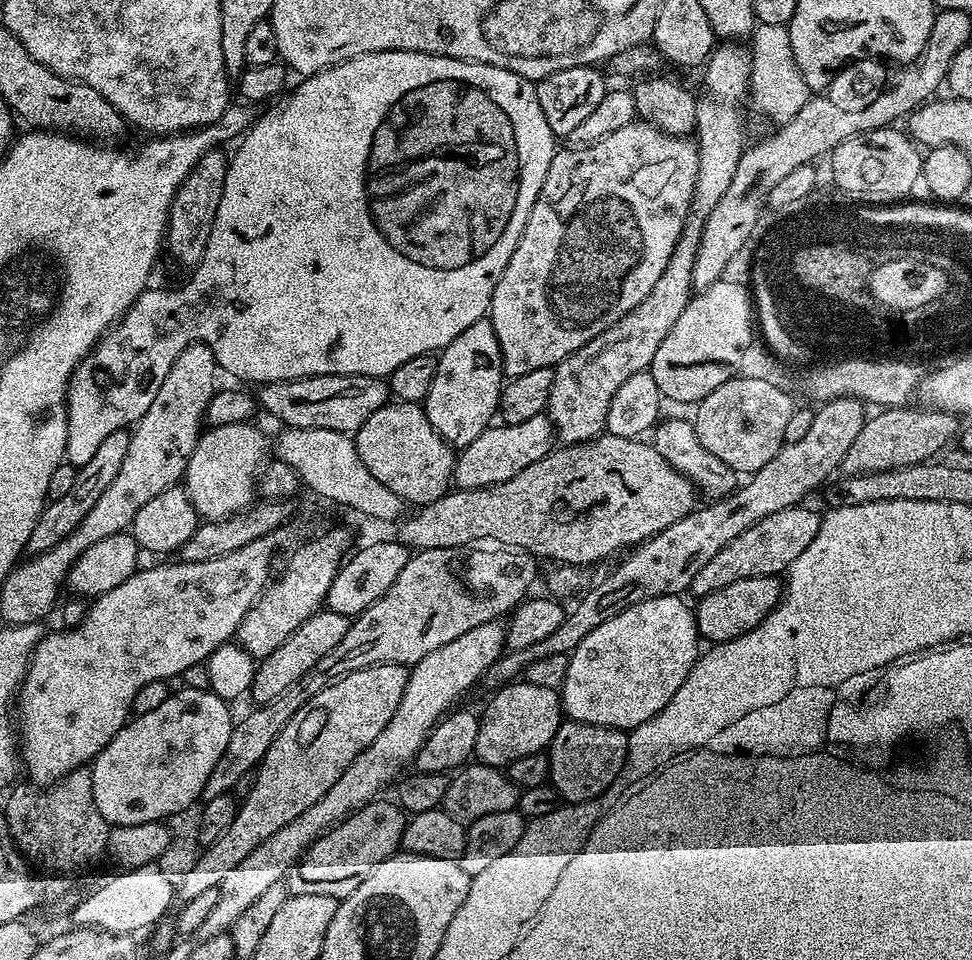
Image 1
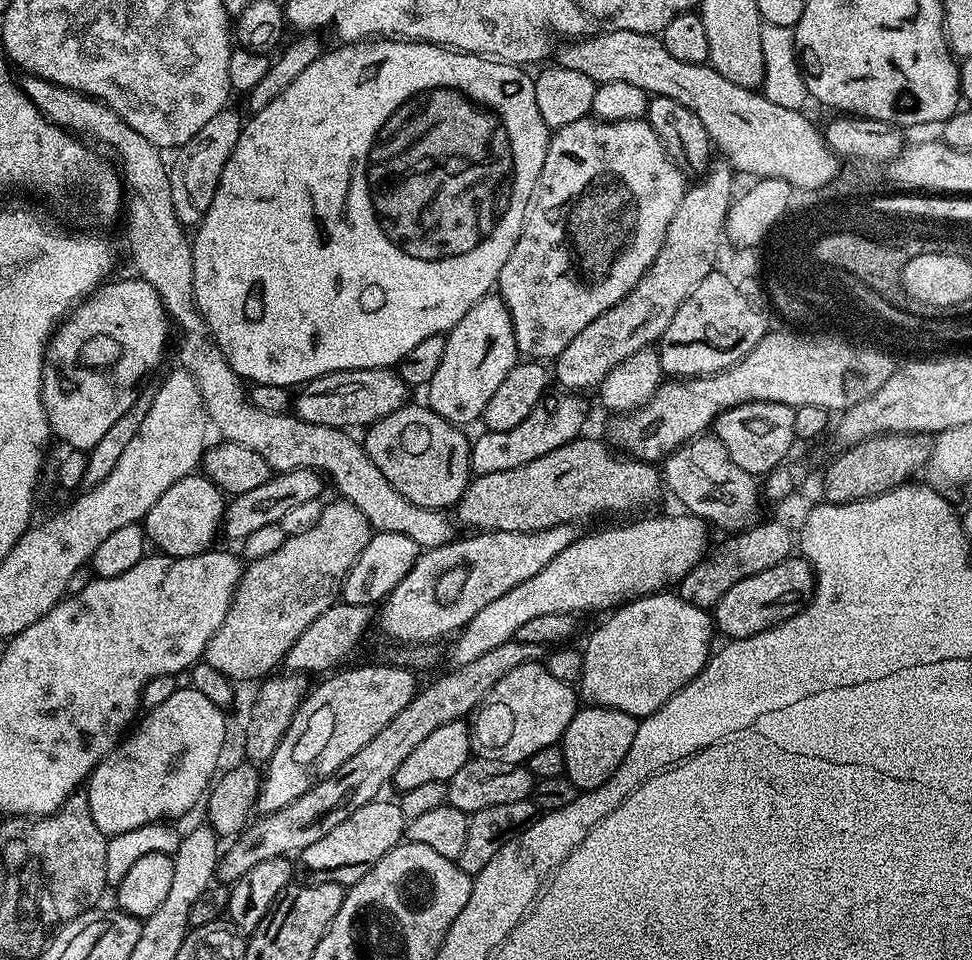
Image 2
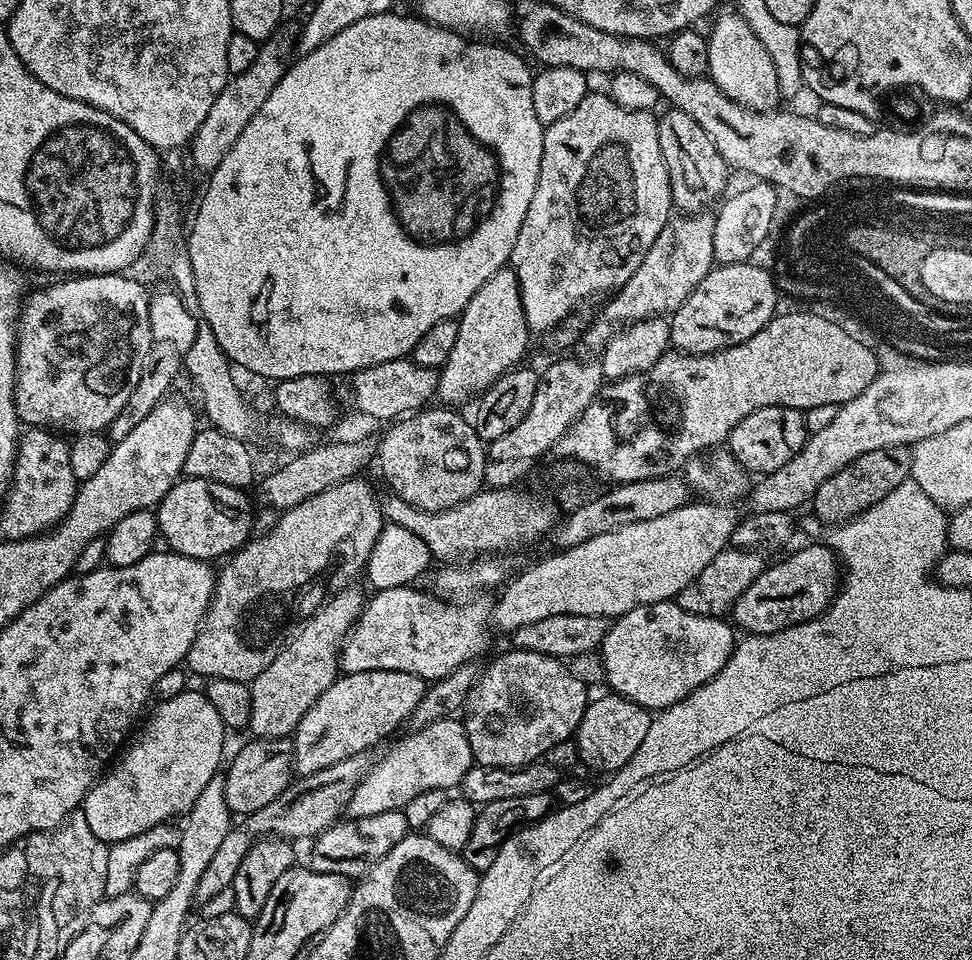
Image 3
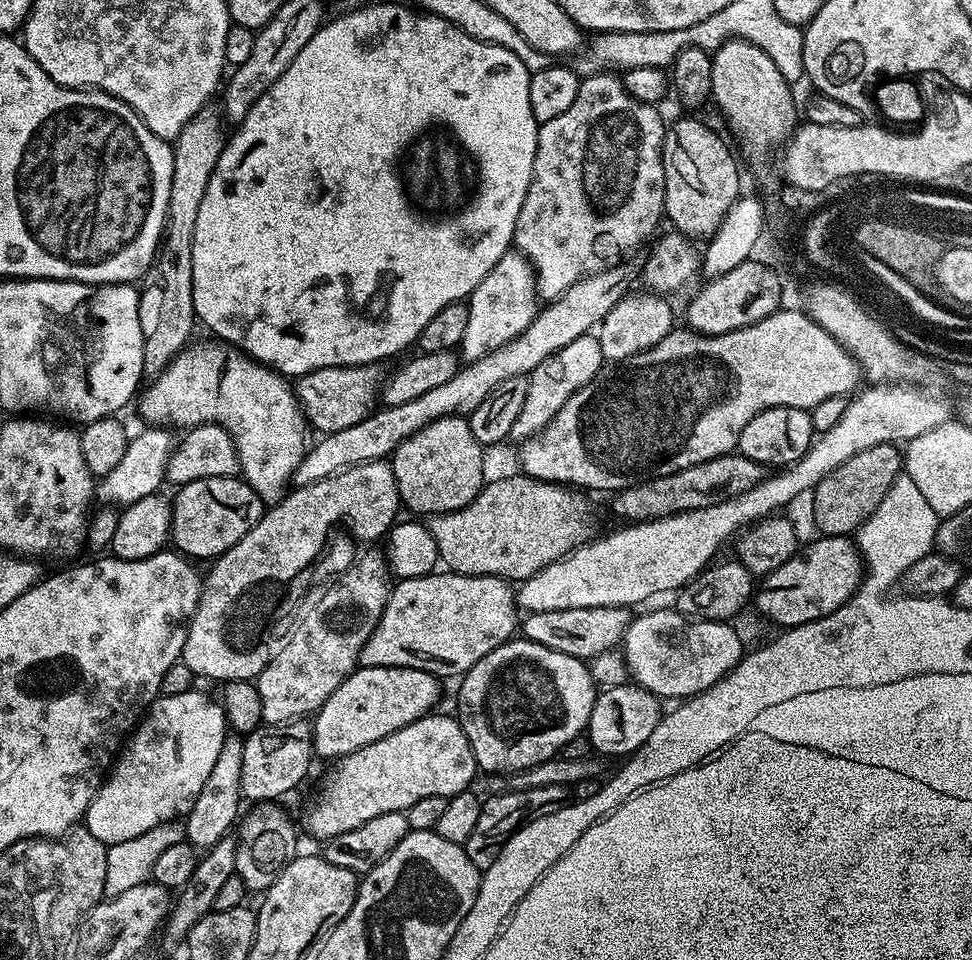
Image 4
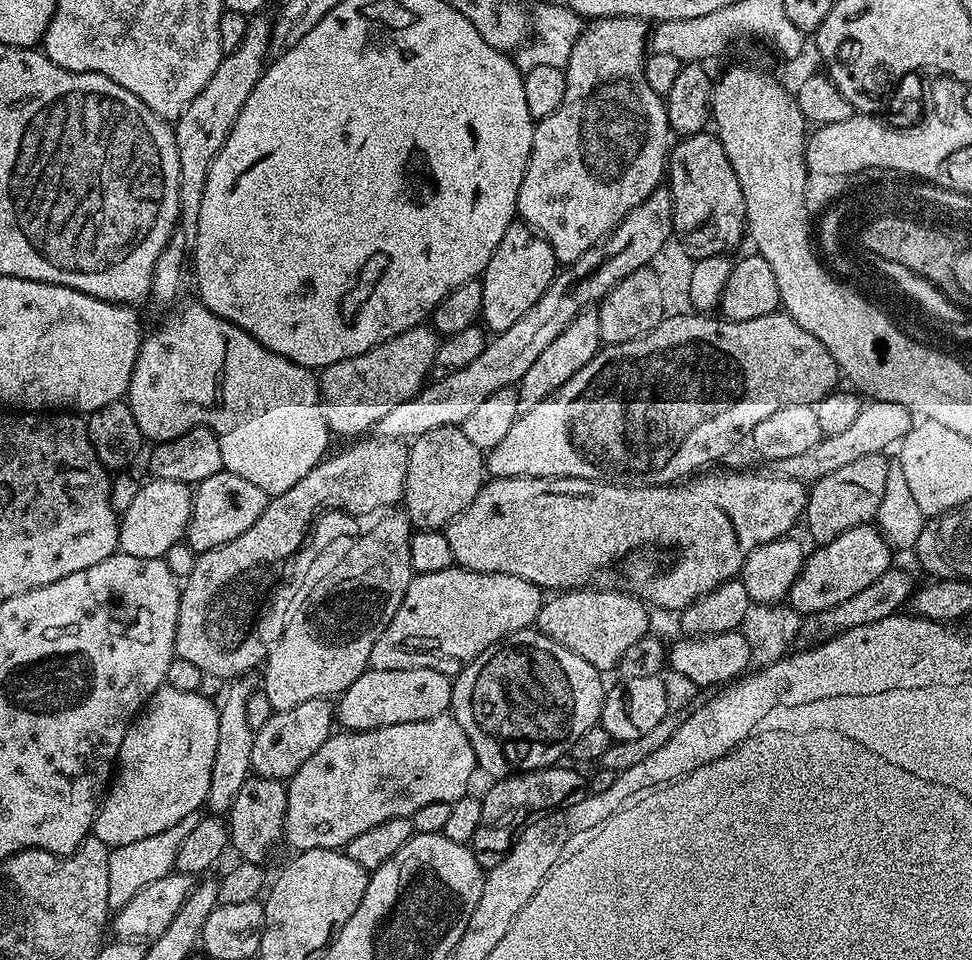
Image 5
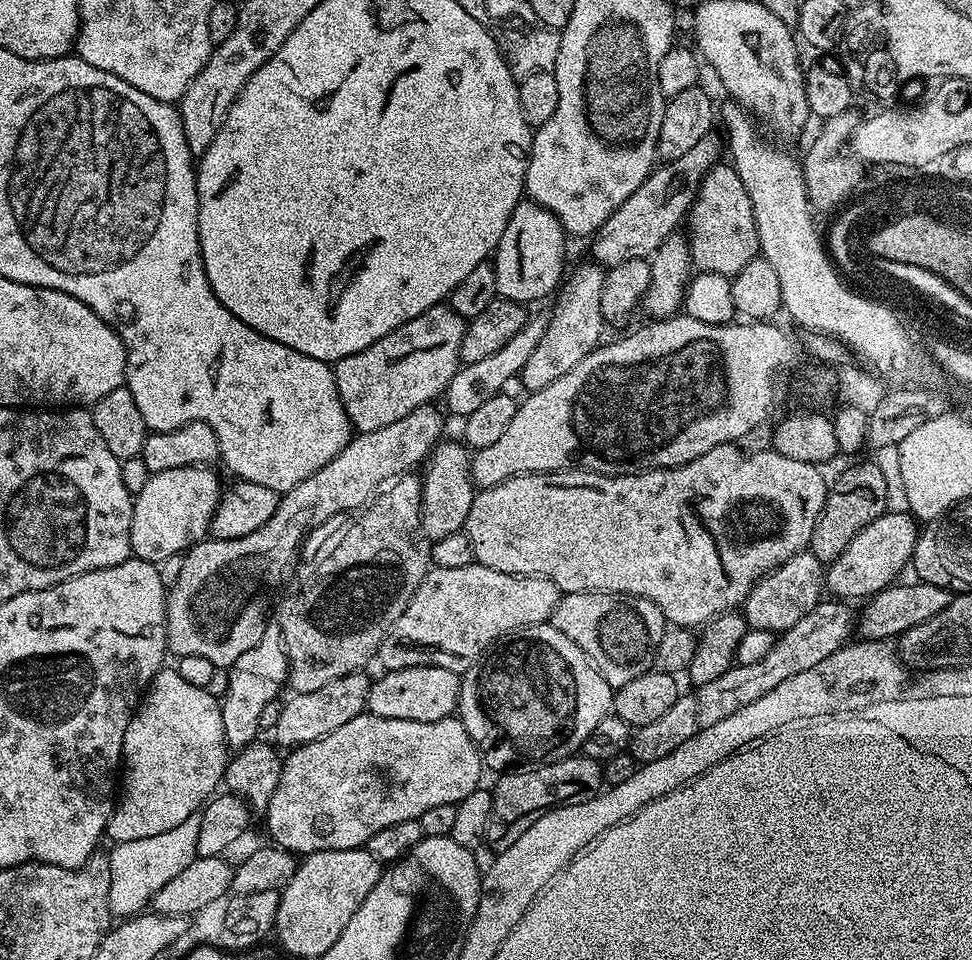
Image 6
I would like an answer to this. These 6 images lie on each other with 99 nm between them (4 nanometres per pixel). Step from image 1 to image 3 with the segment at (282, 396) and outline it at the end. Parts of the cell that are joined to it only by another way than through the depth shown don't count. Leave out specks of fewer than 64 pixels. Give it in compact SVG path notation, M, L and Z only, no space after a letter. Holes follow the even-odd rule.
M401 358L375 364L361 372L351 373L352 404L364 416L372 420L395 422L405 414L421 411L433 399L438 390L440 373L434 368L418 366L410 358Z

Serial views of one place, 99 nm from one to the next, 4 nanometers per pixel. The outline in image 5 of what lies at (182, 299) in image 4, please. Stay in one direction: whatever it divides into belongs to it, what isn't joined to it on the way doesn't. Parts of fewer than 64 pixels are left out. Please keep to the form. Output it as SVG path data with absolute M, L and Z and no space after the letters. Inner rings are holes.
M256 14L246 26L246 34L238 50L227 53L221 59L218 70L214 70L214 78L202 86L198 98L186 106L186 110L174 122L176 145L178 146L178 206L180 218L176 229L172 232L166 247L158 253L154 274L152 275L151 299L160 304L168 304L180 292L184 284L184 263L189 263L190 249L195 245L198 234L198 214L202 210L202 194L206 190L206 174L214 162L214 158L222 150L246 98L250 98L250 90L258 82L264 72L268 52L272 48L273 21L267 15Z

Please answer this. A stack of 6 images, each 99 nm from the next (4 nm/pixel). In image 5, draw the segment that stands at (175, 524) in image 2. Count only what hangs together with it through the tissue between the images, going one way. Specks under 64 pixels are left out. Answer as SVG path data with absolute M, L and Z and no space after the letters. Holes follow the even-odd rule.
M221 470L218 474L210 474L201 484L195 485L192 501L192 521L188 523L186 544L199 554L206 550L214 550L214 546L222 546L230 542L230 538L238 538L238 534L246 534L254 522L266 510L269 497L254 482L246 482L246 478L238 478L238 474L230 474Z

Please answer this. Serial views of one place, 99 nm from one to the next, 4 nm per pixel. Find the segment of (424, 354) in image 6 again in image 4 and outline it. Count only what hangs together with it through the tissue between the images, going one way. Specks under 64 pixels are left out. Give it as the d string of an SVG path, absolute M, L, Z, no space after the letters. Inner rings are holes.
M355 364L354 366L330 366L306 373L295 381L294 391L300 407L304 410L304 419L317 428L317 433L327 434L346 430L354 422L362 422L378 407L378 397L386 376L380 373L381 365ZM377 400L377 401L376 401Z

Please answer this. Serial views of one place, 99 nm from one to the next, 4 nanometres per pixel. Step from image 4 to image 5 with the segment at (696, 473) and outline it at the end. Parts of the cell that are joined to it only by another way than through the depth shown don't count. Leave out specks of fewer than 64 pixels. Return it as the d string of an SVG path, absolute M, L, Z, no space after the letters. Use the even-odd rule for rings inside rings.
M869 399L858 414L858 419L842 434L825 436L811 450L805 450L791 458L773 460L770 464L771 475L778 478L790 478L802 482L806 486L817 484L826 474L834 474L834 470L846 466L846 462L854 462L858 458L866 458L866 454L884 454L888 447L899 445L905 434L914 426L912 409L902 406L898 402L882 402Z

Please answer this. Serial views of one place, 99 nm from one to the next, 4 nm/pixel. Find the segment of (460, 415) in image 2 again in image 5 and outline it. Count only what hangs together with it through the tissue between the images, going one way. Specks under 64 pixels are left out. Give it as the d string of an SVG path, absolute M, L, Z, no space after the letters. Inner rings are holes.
M513 222L506 234L502 234L502 242L498 242L482 273L483 327L498 333L514 326L514 322L518 322L518 318L546 294L557 271L556 255L543 236L523 222Z

